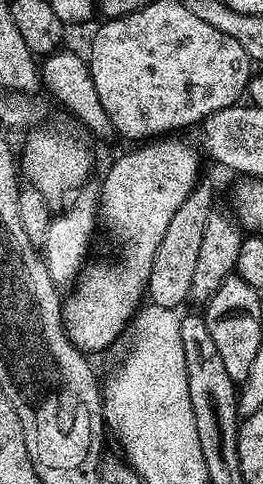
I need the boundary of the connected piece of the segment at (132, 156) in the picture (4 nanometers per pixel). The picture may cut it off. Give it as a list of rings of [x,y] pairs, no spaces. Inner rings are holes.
[[[159,139],[154,143],[145,143],[140,147],[135,147],[135,149],[119,158],[111,165],[111,170],[103,177],[103,190],[98,190],[97,193],[97,209],[103,217],[107,220],[107,225],[111,228],[111,233],[113,236],[117,237],[119,245],[123,248],[123,251],[119,255],[119,265],[91,265],[88,264],[84,268],[81,276],[78,278],[77,284],[74,289],[71,298],[66,298],[65,304],[63,306],[63,329],[67,333],[67,337],[71,340],[72,345],[75,346],[76,350],[82,351],[88,355],[94,355],[94,353],[99,353],[102,349],[107,349],[119,336],[122,335],[123,331],[128,330],[129,324],[135,317],[137,310],[140,308],[141,302],[139,300],[144,300],[145,294],[147,292],[147,280],[151,274],[151,268],[153,267],[153,259],[157,255],[157,247],[161,247],[161,239],[165,239],[165,231],[169,227],[169,222],[173,219],[173,215],[177,211],[177,207],[181,207],[181,203],[185,203],[185,199],[189,199],[189,195],[195,189],[196,185],[200,184],[201,177],[199,177],[199,157],[201,158],[201,153],[198,148],[195,149],[187,141],[169,141],[173,139]]]

